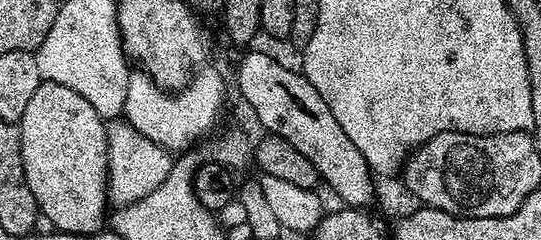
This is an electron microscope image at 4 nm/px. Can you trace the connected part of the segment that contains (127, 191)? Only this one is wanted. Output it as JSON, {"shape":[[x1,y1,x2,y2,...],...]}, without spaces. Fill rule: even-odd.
{"shape":[[111,120,107,128,107,200,112,207,122,208,149,196,169,176,172,151,165,150,141,136,126,120]]}

